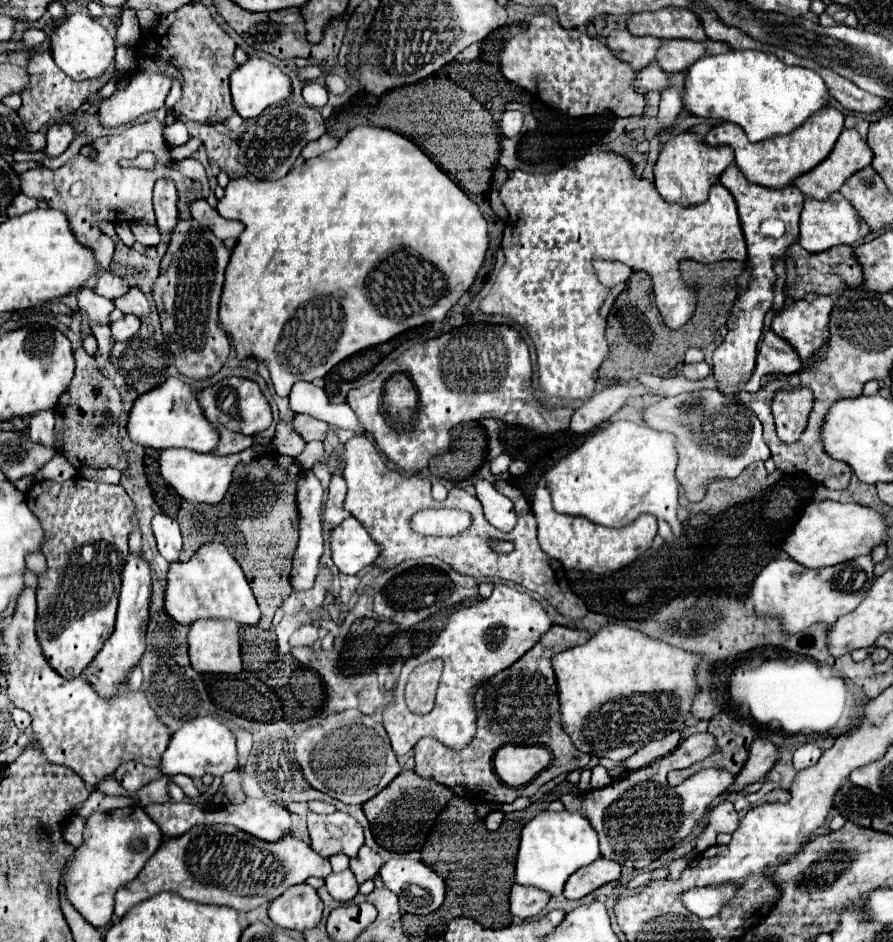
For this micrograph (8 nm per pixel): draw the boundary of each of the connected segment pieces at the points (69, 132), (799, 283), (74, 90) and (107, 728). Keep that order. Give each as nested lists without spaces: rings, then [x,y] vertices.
[[[54,124],[46,132],[46,154],[60,156],[68,144],[74,140],[74,124]]]
[[[798,242],[790,244],[790,248],[786,250],[786,268],[788,268],[788,276],[786,276],[786,294],[794,300],[798,298],[806,298],[808,294],[818,294],[818,296],[840,296],[846,290],[858,288],[864,284],[864,276],[862,276],[862,266],[856,262],[858,258],[852,256],[854,250],[852,246],[844,244],[844,246],[834,246],[830,250],[812,254],[808,250],[804,250]]]
[[[38,52],[38,54],[32,56],[32,60],[28,64],[28,74],[30,74],[30,86],[22,92],[22,106],[18,110],[18,116],[22,118],[22,122],[28,128],[28,132],[38,132],[48,122],[58,120],[58,118],[64,118],[66,114],[76,112],[82,106],[82,102],[92,92],[96,92],[96,88],[100,86],[100,80],[110,80],[110,74],[106,74],[104,78],[98,78],[98,80],[86,80],[86,82],[82,80],[82,82],[76,82],[70,76],[66,76],[54,64],[52,56],[46,54],[46,52]]]
[[[26,588],[16,604],[16,612],[12,618],[12,624],[2,632],[2,644],[6,654],[6,666],[8,666],[8,696],[10,700],[26,710],[32,716],[32,732],[36,736],[36,744],[40,746],[42,754],[50,764],[62,764],[72,768],[88,786],[96,786],[104,776],[114,774],[114,770],[120,766],[120,762],[136,760],[144,766],[158,766],[160,758],[172,738],[172,730],[156,716],[156,712],[150,708],[150,702],[146,700],[146,694],[142,690],[130,690],[128,680],[118,684],[116,694],[112,698],[102,698],[98,692],[94,692],[94,686],[78,678],[62,678],[50,664],[46,662],[46,656],[42,656],[42,648],[38,644],[36,636],[36,592]]]

